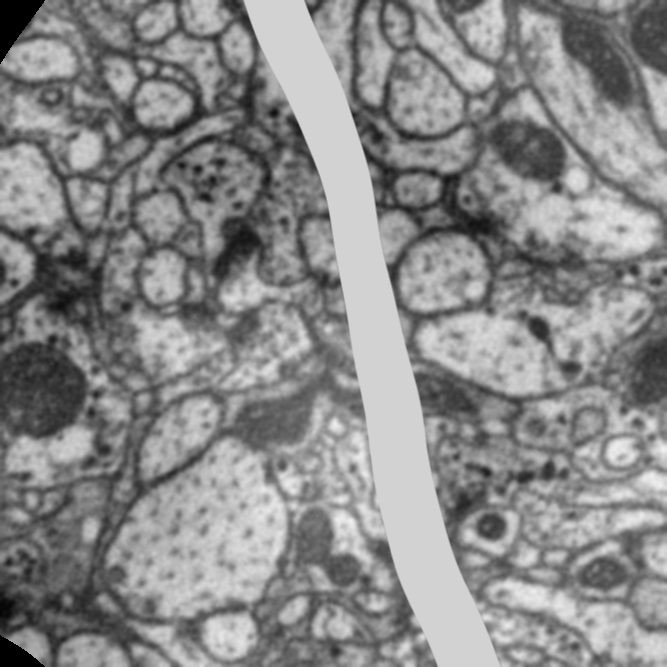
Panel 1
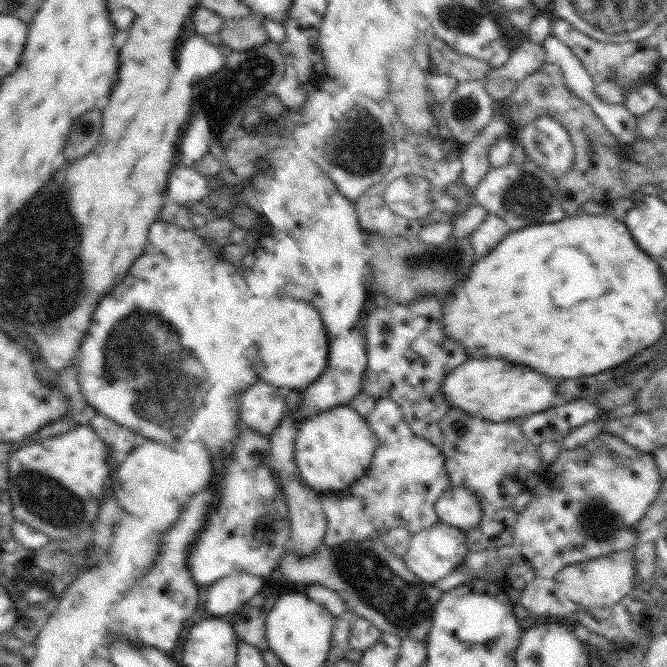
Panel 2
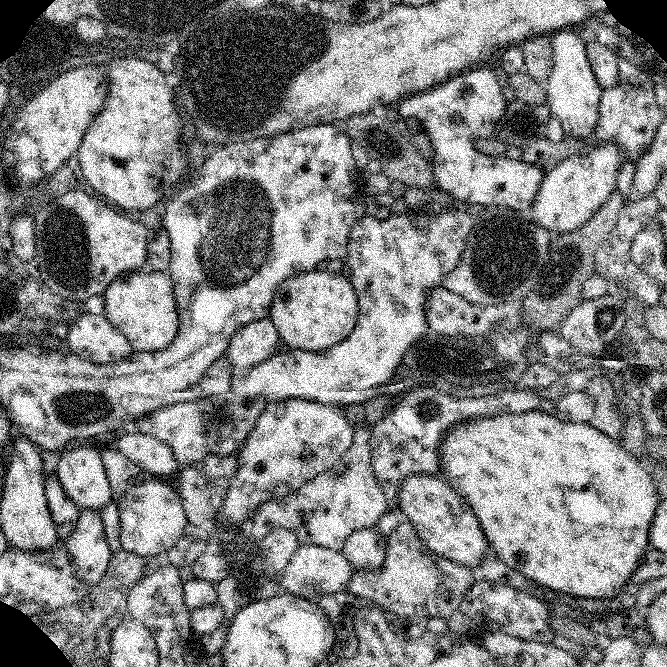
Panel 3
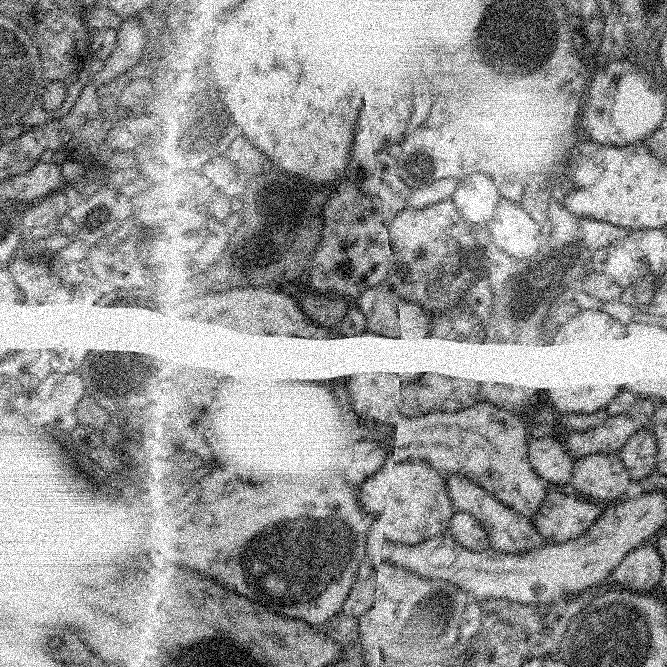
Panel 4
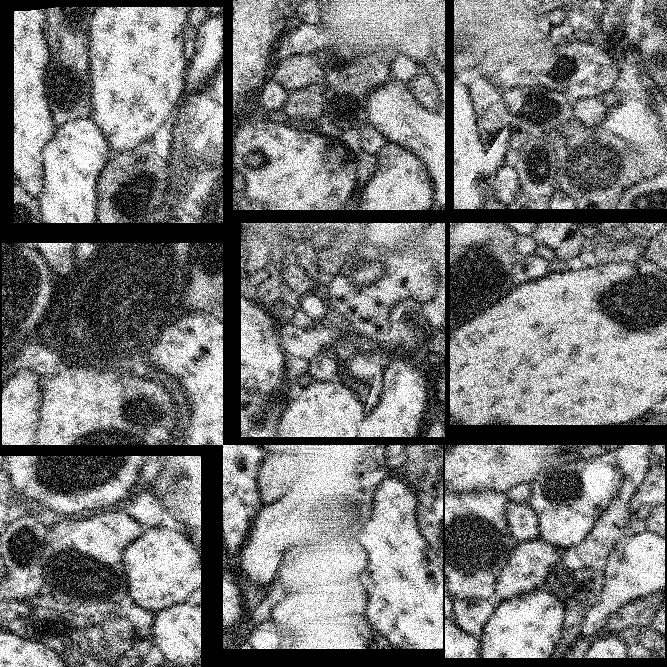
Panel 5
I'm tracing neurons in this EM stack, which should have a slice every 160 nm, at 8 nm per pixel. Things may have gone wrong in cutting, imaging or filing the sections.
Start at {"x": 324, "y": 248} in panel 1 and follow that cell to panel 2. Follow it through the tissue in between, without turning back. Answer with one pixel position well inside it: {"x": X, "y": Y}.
{"x": 333, "y": 451}

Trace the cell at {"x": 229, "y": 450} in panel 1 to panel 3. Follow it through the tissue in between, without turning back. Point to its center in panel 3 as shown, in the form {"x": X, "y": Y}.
{"x": 564, "y": 506}

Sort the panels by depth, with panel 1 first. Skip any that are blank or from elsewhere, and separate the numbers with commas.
1, 4, 2, 3, 5

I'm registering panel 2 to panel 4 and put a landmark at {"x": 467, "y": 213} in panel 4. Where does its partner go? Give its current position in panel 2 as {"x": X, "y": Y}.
{"x": 436, "y": 504}

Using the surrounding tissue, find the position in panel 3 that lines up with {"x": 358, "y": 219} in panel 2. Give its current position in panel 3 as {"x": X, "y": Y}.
{"x": 454, "y": 310}

